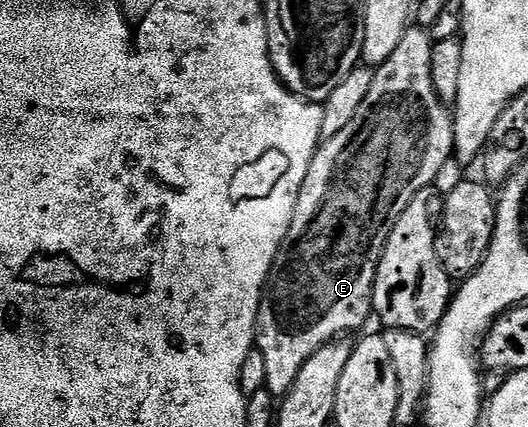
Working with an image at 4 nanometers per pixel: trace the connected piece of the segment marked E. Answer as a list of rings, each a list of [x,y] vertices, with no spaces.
[[[409,28],[406,36],[402,36],[398,48],[394,48],[390,60],[386,60],[381,66],[375,67],[374,84],[370,88],[366,100],[362,100],[362,108],[358,108],[354,120],[350,120],[350,124],[346,124],[346,128],[342,128],[342,132],[338,132],[338,136],[324,138],[316,155],[312,157],[312,163],[308,166],[306,180],[302,184],[298,196],[298,204],[290,211],[292,223],[286,232],[284,241],[280,243],[280,255],[277,256],[275,264],[272,265],[272,273],[268,275],[268,284],[264,287],[264,297],[260,300],[260,311],[256,317],[254,346],[255,349],[262,352],[262,360],[266,363],[266,388],[277,400],[283,399],[284,395],[290,392],[294,380],[298,380],[298,372],[302,372],[302,364],[306,364],[306,360],[310,360],[310,356],[314,356],[314,352],[318,352],[318,348],[322,348],[327,342],[335,342],[341,336],[347,335],[344,334],[347,330],[361,329],[360,331],[363,331],[365,329],[363,326],[367,324],[368,317],[371,319],[374,314],[372,289],[376,279],[376,269],[380,263],[380,257],[384,254],[386,240],[390,236],[396,215],[406,212],[410,200],[414,200],[414,196],[418,192],[429,189],[435,183],[432,181],[439,176],[440,169],[447,164],[448,158],[450,162],[453,157],[454,124],[452,120],[454,114],[436,95],[434,80],[432,79],[433,45],[434,39],[427,29]]]

